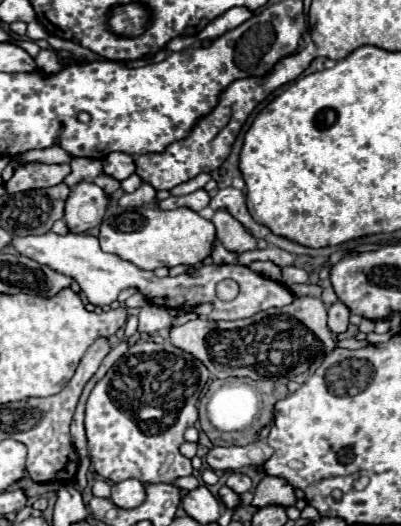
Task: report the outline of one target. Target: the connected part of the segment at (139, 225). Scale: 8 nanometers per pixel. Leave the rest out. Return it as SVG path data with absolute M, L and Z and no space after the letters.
M141 206L107 218L99 232L99 244L103 252L133 262L141 270L157 270L163 266L173 268L179 264L199 266L213 254L215 242L215 226L189 208L175 208L165 212L157 206Z

